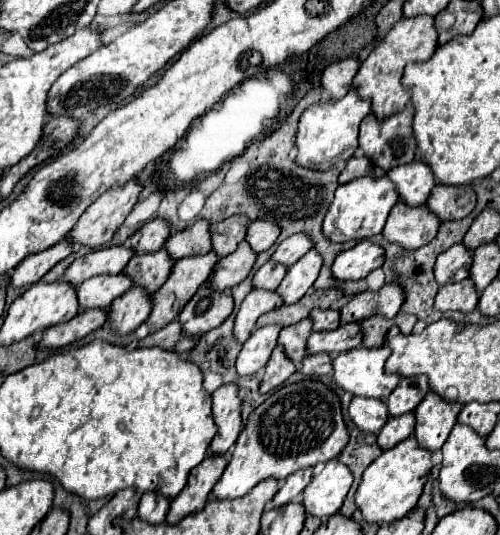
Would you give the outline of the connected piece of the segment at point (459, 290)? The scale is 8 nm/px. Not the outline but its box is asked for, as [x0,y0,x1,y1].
[434,278,478,312]

